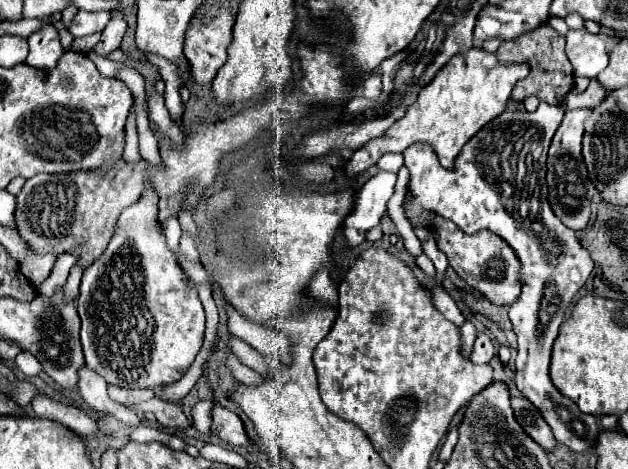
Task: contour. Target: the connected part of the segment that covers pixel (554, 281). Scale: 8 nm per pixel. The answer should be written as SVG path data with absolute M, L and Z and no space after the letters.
M540 103L534 113L528 111L504 111L496 119L492 119L486 127L482 127L460 151L460 155L454 161L454 169L444 169L440 165L440 159L428 143L414 143L404 151L404 165L410 169L410 191L412 191L412 203L404 207L406 217L412 225L424 225L430 227L430 211L436 215L442 215L450 221L454 221L464 233L476 233L480 229L496 231L496 235L504 237L510 247L516 251L520 263L522 263L522 295L516 303L510 307L510 321L518 335L518 357L516 357L516 387L518 391L530 399L536 409L542 413L544 421L552 427L554 437L558 443L564 443L576 453L586 451L590 445L596 443L596 437L600 433L596 417L582 413L578 405L564 397L556 385L550 379L550 357L552 357L552 345L558 337L558 329L564 321L566 309L574 295L580 291L580 287L586 283L594 269L594 261L588 255L588 251L580 245L576 231L566 227L556 213L552 211L548 203L548 185L546 185L546 153L548 145L564 117L562 105L550 105Z

